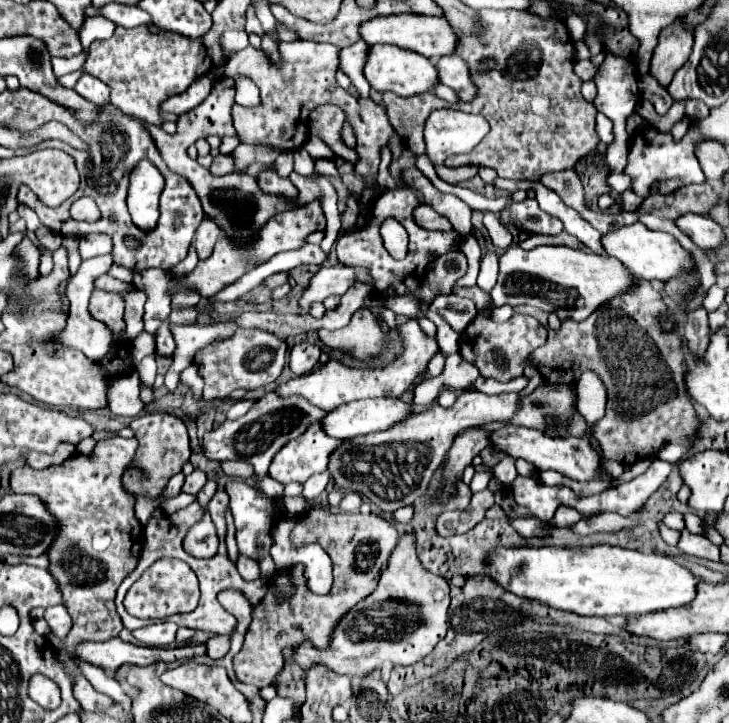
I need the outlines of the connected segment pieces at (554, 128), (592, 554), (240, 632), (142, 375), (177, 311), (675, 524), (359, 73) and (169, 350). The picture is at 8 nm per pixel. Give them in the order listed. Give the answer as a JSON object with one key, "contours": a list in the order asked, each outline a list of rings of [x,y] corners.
{"contours":[[[[506,10],[494,14],[496,18],[492,18],[492,28],[486,28],[480,34],[460,34],[460,48],[456,54],[468,60],[468,66],[472,68],[472,80],[478,86],[478,96],[472,102],[454,104],[454,108],[464,112],[486,116],[490,122],[490,132],[470,154],[450,156],[444,164],[450,168],[464,164],[490,166],[498,172],[500,178],[510,180],[538,180],[544,172],[568,170],[598,144],[594,130],[596,106],[584,100],[580,94],[582,80],[572,70],[574,46],[568,28],[556,20],[542,20],[522,10]]],[[[546,546],[546,548],[498,548],[496,552],[492,552],[490,556],[490,578],[494,578],[496,582],[500,582],[506,590],[520,594],[524,598],[532,598],[532,600],[540,600],[552,608],[560,608],[560,610],[568,610],[568,612],[576,612],[582,616],[644,616],[644,614],[652,614],[652,612],[660,612],[660,610],[668,610],[668,608],[680,608],[690,604],[696,598],[696,586],[702,582],[698,576],[694,576],[688,568],[680,566],[674,558],[670,556],[662,556],[662,554],[642,554],[636,550],[624,550],[624,548],[616,548],[616,546],[592,546],[592,548],[584,548],[584,550],[576,550],[576,548],[554,548],[554,546]]],[[[235,589],[221,591],[218,594],[218,601],[228,612],[231,612],[238,618],[238,628],[236,628],[236,636],[232,636],[232,648],[230,648],[230,652],[228,652],[222,660],[214,662],[214,664],[220,664],[220,666],[228,666],[228,672],[230,672],[230,676],[232,676],[232,674],[234,674],[234,672],[232,672],[232,658],[238,654],[238,650],[240,650],[240,646],[242,646],[242,638],[244,638],[246,626],[249,626],[252,619],[253,607],[247,598]]],[[[156,354],[146,356],[136,370],[141,384],[153,388],[157,375],[157,356]]],[[[195,307],[188,308],[174,308],[170,312],[170,320],[180,325],[194,325],[198,316],[197,309]]],[[[668,512],[668,514],[662,518],[662,522],[664,522],[666,526],[674,528],[674,530],[682,530],[682,528],[684,528],[684,518],[682,518],[680,512]]],[[[358,40],[356,44],[352,44],[340,52],[340,70],[344,70],[352,78],[352,84],[358,88],[362,98],[366,98],[370,92],[370,84],[364,76],[368,52],[370,52],[370,44],[364,40]]],[[[164,320],[164,324],[156,332],[156,352],[162,358],[170,358],[174,354],[174,350],[176,350],[176,342],[172,338],[172,332],[168,328],[168,322],[170,320]]]]}

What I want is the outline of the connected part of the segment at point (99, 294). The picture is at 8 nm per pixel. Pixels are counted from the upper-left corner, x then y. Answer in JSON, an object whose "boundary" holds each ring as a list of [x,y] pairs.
{"boundary":[[[94,288],[92,298],[90,298],[90,314],[98,320],[104,320],[104,324],[114,332],[116,346],[120,348],[122,338],[124,338],[124,318],[122,318],[124,298],[118,294],[110,294],[100,288]]]}

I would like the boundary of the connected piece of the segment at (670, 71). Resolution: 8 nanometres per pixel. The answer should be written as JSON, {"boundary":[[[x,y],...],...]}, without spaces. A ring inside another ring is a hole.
{"boundary":[[[678,20],[660,32],[658,46],[654,48],[654,56],[650,60],[650,74],[662,88],[668,88],[676,70],[686,64],[692,52],[694,36],[682,26],[682,22],[684,20]]]}

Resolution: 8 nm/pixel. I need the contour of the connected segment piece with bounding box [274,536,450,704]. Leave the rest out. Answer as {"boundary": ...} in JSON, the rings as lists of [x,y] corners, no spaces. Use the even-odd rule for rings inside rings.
{"boundary":[[[404,536],[398,540],[390,556],[390,564],[380,576],[378,588],[372,592],[372,596],[368,596],[368,600],[362,602],[362,610],[354,608],[354,612],[348,612],[348,616],[340,620],[332,644],[324,652],[316,652],[312,644],[304,644],[300,652],[292,654],[292,662],[286,662],[284,672],[280,672],[280,676],[274,680],[278,684],[278,696],[292,698],[294,702],[302,704],[306,696],[304,672],[312,664],[328,664],[328,668],[338,674],[362,678],[374,668],[380,668],[384,662],[404,666],[414,664],[430,654],[432,648],[446,636],[450,588],[444,578],[424,570],[416,556],[414,536]],[[412,626],[416,626],[418,632],[410,634]],[[376,656],[382,656],[382,660],[376,660]]]}

